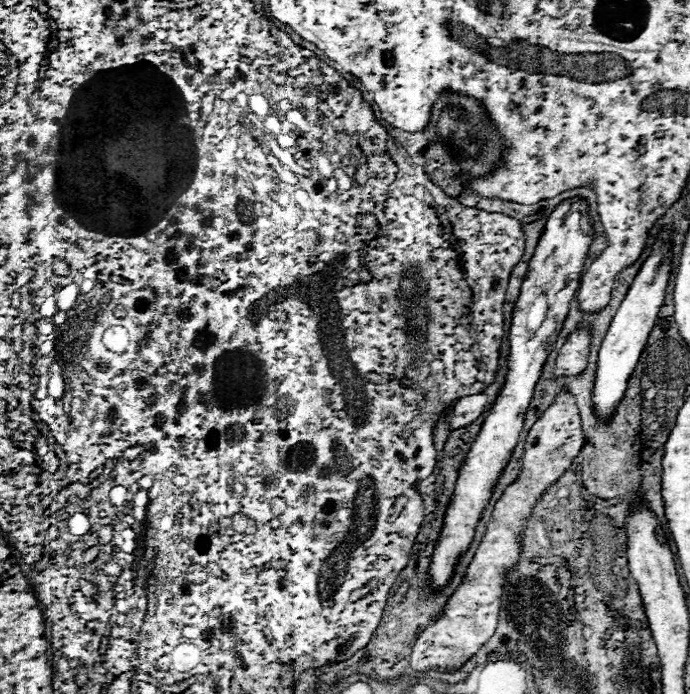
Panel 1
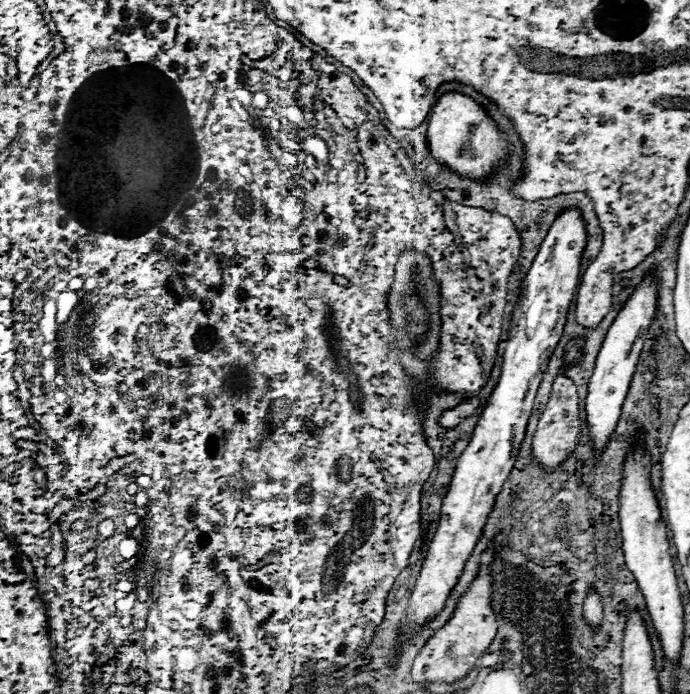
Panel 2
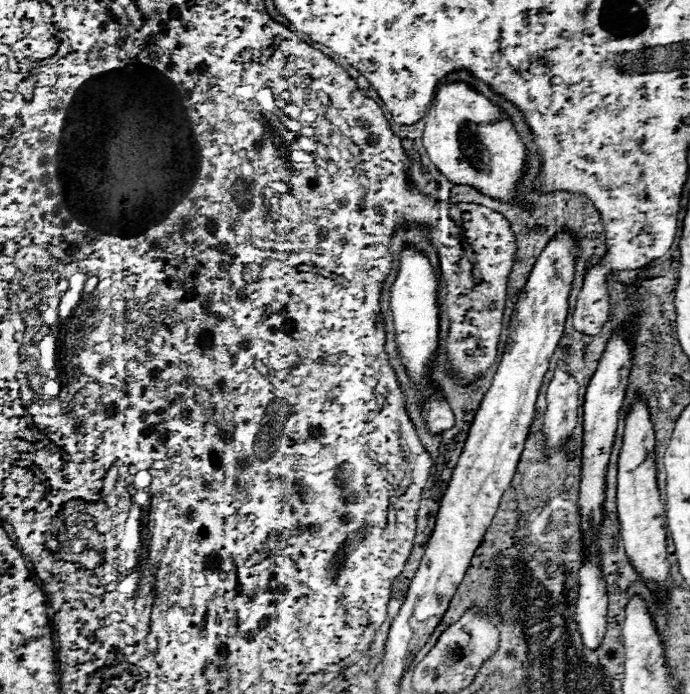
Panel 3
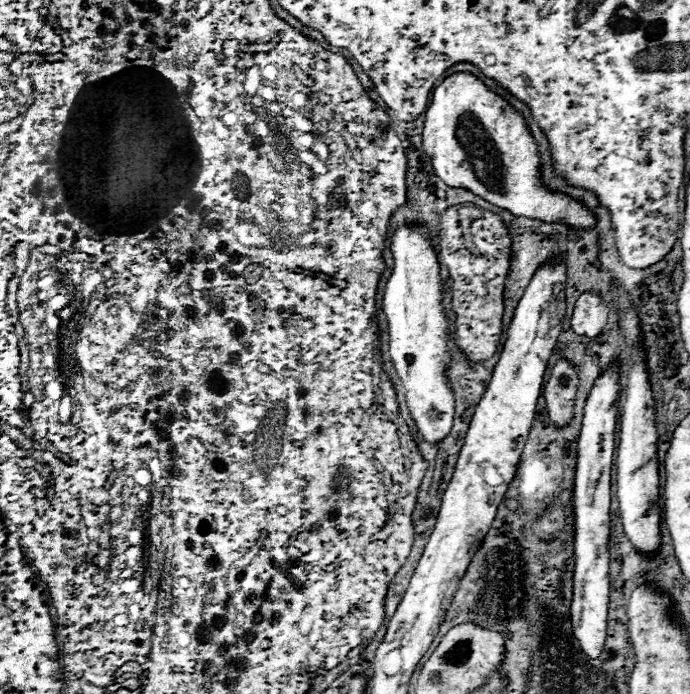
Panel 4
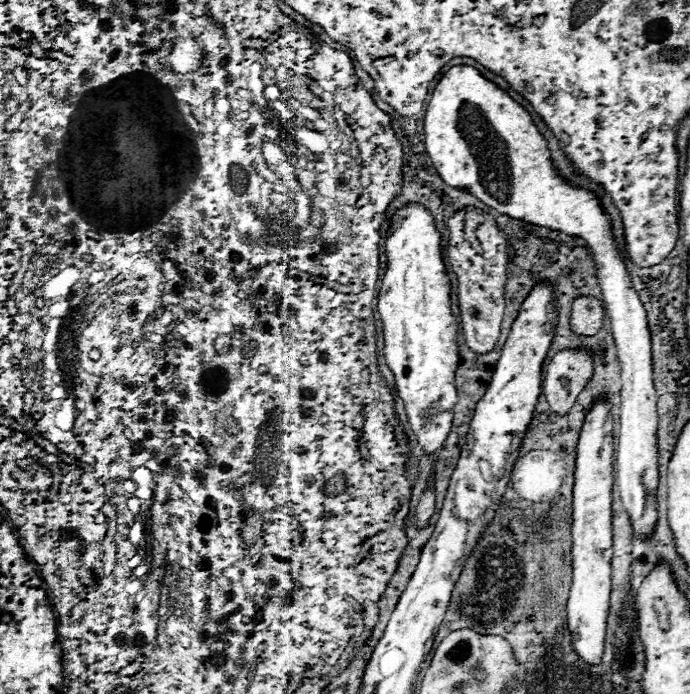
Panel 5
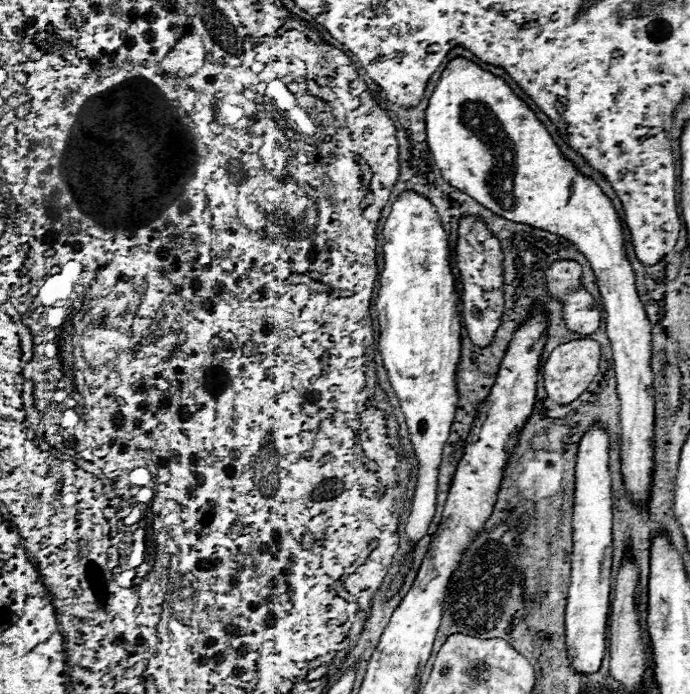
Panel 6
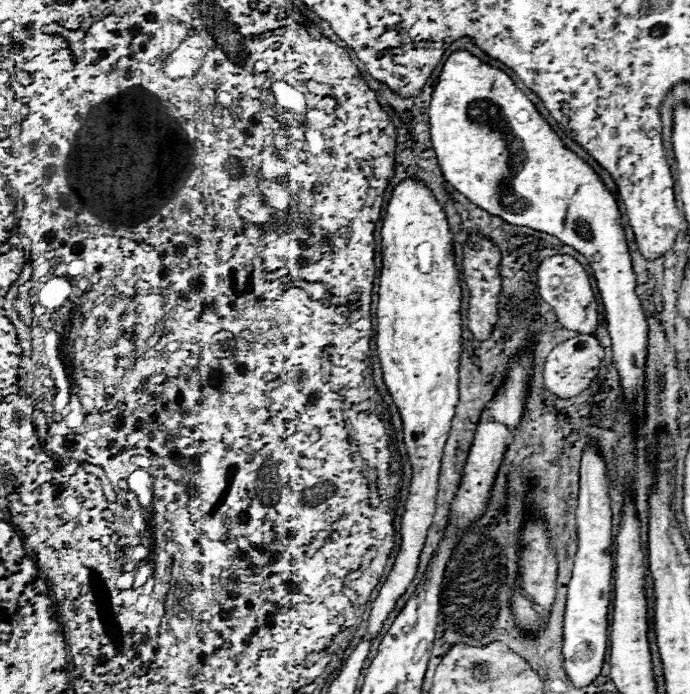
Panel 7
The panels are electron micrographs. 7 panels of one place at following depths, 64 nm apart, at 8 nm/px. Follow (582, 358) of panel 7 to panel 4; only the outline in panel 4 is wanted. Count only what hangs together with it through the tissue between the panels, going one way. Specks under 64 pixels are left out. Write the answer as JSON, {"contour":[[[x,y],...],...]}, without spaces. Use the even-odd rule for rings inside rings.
{"contour":[[[558,360],[552,368],[550,380],[544,386],[546,416],[560,430],[566,428],[574,418],[574,402],[578,392],[578,372],[566,360]]]}

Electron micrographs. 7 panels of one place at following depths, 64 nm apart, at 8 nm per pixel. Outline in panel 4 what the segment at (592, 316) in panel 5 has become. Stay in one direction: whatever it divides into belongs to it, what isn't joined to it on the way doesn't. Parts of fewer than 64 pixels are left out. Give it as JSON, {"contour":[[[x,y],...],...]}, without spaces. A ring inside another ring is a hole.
{"contour":[[[582,294],[572,314],[572,330],[580,336],[598,336],[608,320],[608,304],[602,294]]]}

